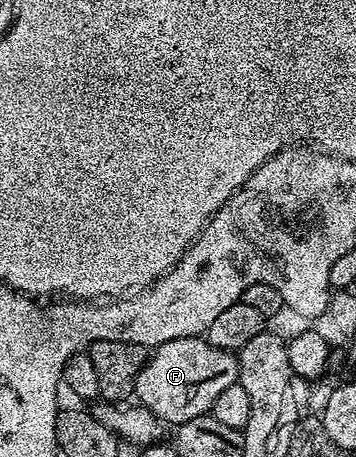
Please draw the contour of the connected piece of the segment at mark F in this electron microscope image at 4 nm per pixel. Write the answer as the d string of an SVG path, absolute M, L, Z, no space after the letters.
M200 336L175 338L175 342L163 342L152 349L149 361L143 370L139 370L139 378L135 382L135 400L140 407L151 410L162 424L176 426L206 415L215 398L238 380L234 353L217 348Z

